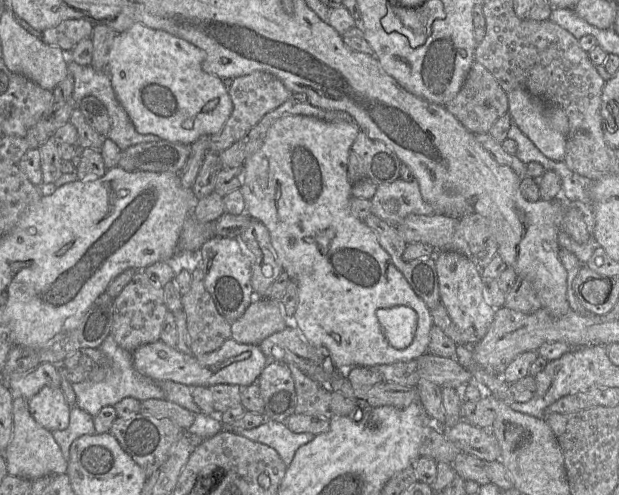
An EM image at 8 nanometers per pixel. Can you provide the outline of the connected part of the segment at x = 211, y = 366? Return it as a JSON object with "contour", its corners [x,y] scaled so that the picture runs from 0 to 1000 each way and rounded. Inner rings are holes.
{"contour":[[[375,683],[367,685],[354,705],[326,719],[297,715],[260,687],[223,701],[213,711],[213,719],[220,747],[247,770],[279,770],[304,780],[333,782],[347,776],[397,782],[415,774],[422,752],[435,731],[418,699],[389,695]]]}

